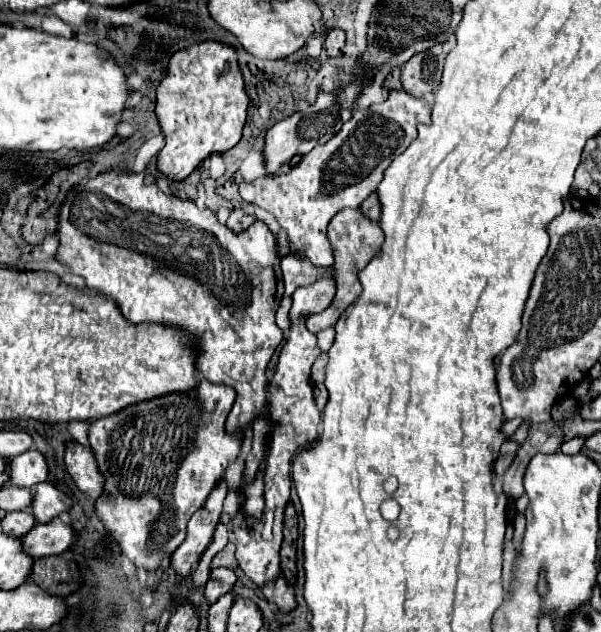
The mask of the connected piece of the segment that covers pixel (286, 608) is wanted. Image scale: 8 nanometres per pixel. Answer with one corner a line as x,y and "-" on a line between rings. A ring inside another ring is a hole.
280,575
276,583
266,583
262,587
262,593
266,595
266,599
280,611
280,613
292,613
296,609
296,597
294,597
294,589
284,581
284,577

